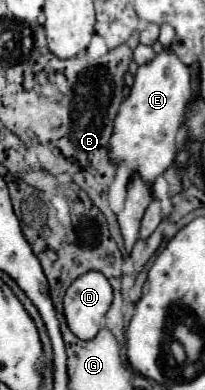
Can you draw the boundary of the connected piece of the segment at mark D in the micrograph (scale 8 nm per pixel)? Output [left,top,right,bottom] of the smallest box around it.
[64,273,112,339]

